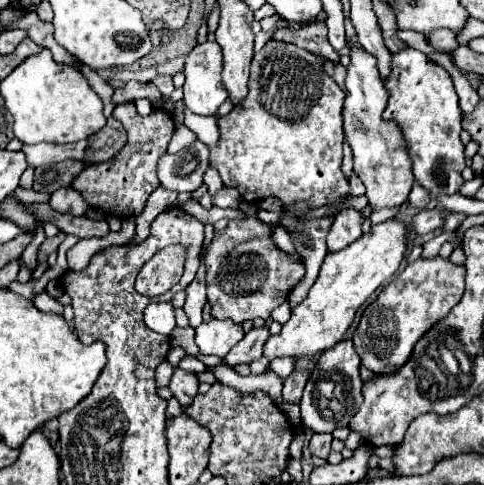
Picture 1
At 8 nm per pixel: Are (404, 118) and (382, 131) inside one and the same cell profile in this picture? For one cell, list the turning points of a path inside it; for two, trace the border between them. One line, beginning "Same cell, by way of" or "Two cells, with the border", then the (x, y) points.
Two cells, with the border (384, 81), (390, 98), (382, 117), (383, 120), (395, 122), (403, 131), (416, 183)

